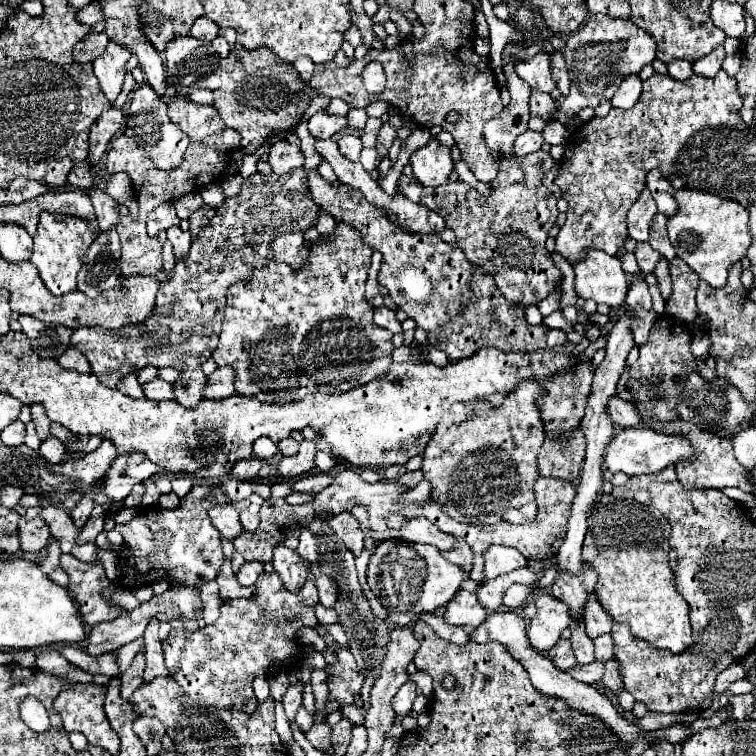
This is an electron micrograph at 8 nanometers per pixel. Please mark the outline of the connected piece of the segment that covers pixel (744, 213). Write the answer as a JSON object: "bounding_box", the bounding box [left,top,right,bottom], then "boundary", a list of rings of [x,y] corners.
{"bounding_box":[667,189,751,287],"boundary":[[[681,189],[675,191],[675,199],[679,209],[673,217],[669,217],[667,231],[677,257],[681,257],[711,287],[723,287],[729,267],[741,261],[751,245],[751,233],[747,225],[749,211],[737,201],[721,199],[703,191]]]}

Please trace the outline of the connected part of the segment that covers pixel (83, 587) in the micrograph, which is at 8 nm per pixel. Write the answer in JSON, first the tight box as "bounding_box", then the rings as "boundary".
{"bounding_box":[61,555,121,627],"boundary":[[[61,555],[61,567],[71,579],[71,589],[77,593],[79,609],[87,625],[93,627],[101,621],[111,621],[121,615],[121,609],[109,605],[101,597],[101,589],[110,585],[101,562],[81,563],[73,559],[73,555]]]}

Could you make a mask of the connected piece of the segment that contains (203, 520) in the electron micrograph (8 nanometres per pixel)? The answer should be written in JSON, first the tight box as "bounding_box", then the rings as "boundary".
{"bounding_box":[117,483,227,587],"boundary":[[[197,483],[187,493],[187,497],[181,499],[181,505],[177,509],[169,511],[169,509],[161,509],[161,507],[143,507],[135,515],[133,521],[129,521],[125,525],[117,525],[117,531],[125,539],[125,545],[123,545],[121,555],[119,555],[119,563],[121,563],[121,571],[123,571],[121,573],[121,583],[125,583],[127,587],[135,587],[135,585],[151,585],[159,579],[177,579],[181,583],[195,585],[195,583],[201,583],[201,581],[215,579],[215,575],[221,567],[223,551],[221,551],[219,531],[211,525],[205,507],[209,507],[213,503],[225,503],[225,501],[227,501],[227,497],[221,493],[219,485]]]}

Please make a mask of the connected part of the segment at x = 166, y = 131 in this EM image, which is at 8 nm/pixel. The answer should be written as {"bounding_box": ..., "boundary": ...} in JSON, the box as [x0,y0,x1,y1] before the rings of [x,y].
{"bounding_box":[125,85,189,171],"boundary":[[[143,85],[131,93],[131,103],[129,103],[125,125],[127,125],[125,135],[129,135],[131,139],[137,139],[137,145],[147,151],[147,155],[151,157],[157,169],[169,171],[181,165],[183,153],[189,145],[189,137],[185,137],[185,133],[175,123],[171,123],[167,115],[167,103],[149,85]]]}

